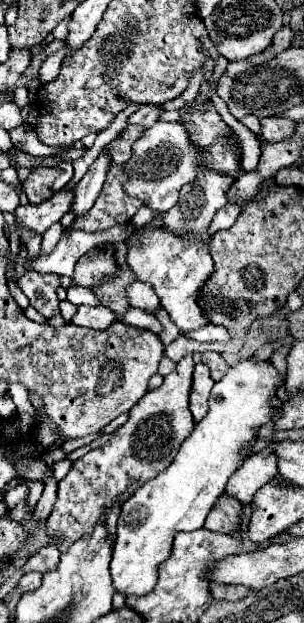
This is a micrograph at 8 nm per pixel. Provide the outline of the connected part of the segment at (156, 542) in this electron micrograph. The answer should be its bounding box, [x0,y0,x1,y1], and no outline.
[111,357,283,595]

